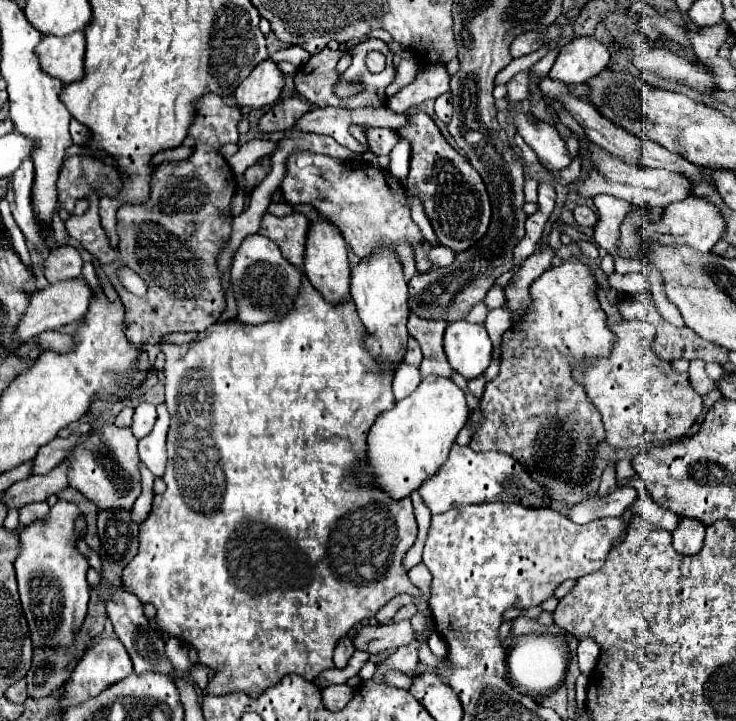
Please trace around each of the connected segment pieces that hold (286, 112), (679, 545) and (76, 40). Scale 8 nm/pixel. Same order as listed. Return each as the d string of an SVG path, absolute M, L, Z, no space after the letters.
M288 97L278 101L268 113L260 119L258 129L262 133L274 133L274 131L288 131L296 119L310 109L310 103L298 97Z
M684 517L672 531L672 545L680 555L696 555L704 543L706 525L702 521Z
M76 31L68 37L44 35L34 49L40 67L50 77L62 83L72 83L84 77L84 33Z

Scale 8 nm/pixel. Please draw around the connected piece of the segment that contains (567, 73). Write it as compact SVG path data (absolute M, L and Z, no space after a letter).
M576 37L560 49L548 75L568 85L584 83L606 69L608 61L610 53L604 43L594 37Z

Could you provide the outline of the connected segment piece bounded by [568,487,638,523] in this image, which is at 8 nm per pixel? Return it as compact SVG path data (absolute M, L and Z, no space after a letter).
M618 487L606 497L600 497L598 493L590 495L582 503L568 509L568 517L576 523L588 523L600 517L618 517L624 513L624 509L634 503L638 491L634 487Z

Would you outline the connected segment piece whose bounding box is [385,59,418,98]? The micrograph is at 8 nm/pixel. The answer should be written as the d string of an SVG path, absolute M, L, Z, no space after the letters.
M402 59L400 67L396 71L396 79L385 90L386 97L390 98L392 95L396 95L396 91L400 91L400 87L408 85L408 81L412 81L416 77L416 71L418 71L418 65L414 61Z

